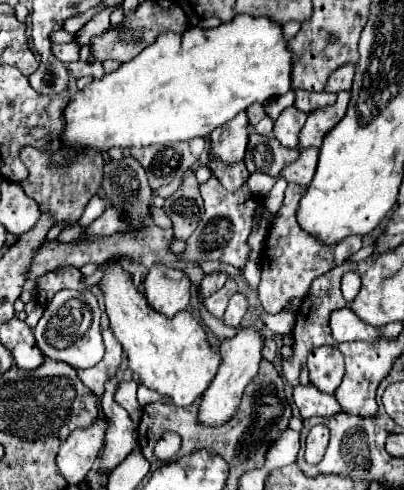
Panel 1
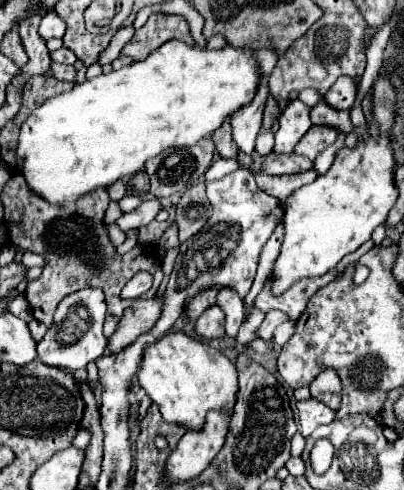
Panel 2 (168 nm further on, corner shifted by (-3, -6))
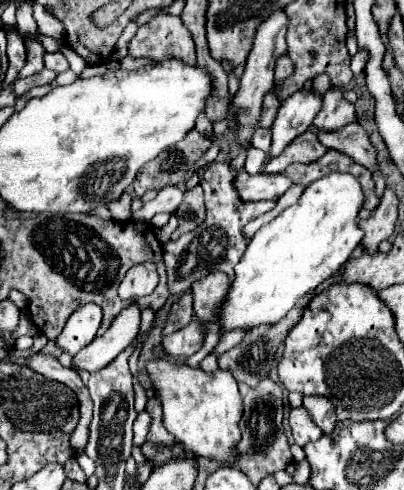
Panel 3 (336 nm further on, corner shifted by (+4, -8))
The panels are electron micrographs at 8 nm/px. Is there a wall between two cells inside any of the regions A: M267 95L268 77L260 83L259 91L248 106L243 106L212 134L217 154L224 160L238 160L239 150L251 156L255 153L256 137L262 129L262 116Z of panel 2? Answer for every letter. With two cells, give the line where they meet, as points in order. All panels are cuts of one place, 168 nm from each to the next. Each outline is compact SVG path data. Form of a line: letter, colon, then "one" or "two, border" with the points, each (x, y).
A: two, border (230, 119), (231, 138), (238, 150)

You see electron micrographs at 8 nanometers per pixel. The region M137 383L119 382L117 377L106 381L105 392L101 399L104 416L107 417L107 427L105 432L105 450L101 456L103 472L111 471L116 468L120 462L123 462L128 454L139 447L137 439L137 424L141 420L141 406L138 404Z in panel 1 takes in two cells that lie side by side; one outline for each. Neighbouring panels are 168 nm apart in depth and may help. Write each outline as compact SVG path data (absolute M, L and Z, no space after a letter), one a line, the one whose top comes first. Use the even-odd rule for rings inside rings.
M116 376L106 381L105 392L101 399L102 410L107 417L105 450L101 456L103 472L116 468L128 454L139 447L137 425L130 419L126 409L113 399L118 384L119 380Z
M122 381L119 382L113 396L118 405L126 409L130 415L130 419L135 422L135 425L139 424L141 420L141 406L138 404L138 400L136 400L136 390L137 383L135 381Z

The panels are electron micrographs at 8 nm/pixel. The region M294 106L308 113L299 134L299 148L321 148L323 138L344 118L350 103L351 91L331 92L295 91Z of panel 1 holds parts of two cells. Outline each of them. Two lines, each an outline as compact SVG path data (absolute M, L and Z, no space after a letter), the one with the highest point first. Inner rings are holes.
M308 90L295 91L296 99L294 106L302 112L310 113L319 110L319 108L325 108L332 106L337 100L337 94L331 92L310 92Z
M351 91L338 93L334 105L308 113L299 134L299 148L321 148L323 138L344 118L350 103Z

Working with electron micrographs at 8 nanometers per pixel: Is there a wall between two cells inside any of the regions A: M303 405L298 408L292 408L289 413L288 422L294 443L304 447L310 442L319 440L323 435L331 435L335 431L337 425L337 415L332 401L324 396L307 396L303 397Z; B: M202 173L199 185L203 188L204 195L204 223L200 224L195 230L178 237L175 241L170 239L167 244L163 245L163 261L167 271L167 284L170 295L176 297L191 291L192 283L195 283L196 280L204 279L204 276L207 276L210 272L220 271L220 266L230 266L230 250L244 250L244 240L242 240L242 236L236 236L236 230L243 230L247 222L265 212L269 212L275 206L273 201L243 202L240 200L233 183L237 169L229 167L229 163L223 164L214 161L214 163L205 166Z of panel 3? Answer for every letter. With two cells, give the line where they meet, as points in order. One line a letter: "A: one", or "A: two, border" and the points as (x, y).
A: two, border (303, 404), (303, 407), (323, 434)
B: one

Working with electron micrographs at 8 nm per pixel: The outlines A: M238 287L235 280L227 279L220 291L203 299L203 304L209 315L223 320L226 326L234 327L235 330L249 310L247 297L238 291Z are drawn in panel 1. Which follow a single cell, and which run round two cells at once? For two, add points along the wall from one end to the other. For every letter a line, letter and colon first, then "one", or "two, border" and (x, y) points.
A: two, border (237, 291), (229, 298), (221, 318)

